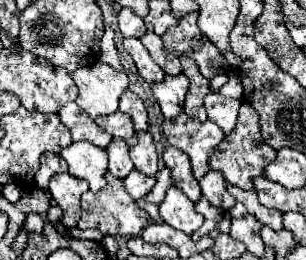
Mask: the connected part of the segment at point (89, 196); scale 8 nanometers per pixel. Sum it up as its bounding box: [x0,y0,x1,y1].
[78,173,150,237]

